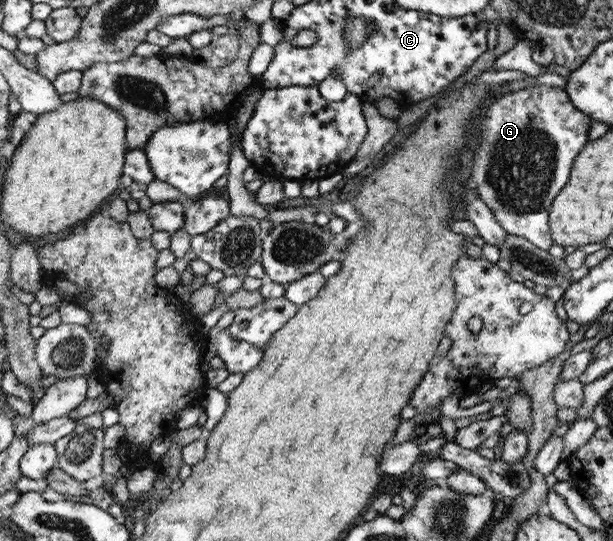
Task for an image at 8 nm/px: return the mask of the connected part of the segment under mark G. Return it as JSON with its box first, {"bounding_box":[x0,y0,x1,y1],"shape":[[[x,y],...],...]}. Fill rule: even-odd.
{"bounding_box":[473,85,592,251],"shape":[[[535,85],[505,94],[487,106],[481,117],[476,117],[474,126],[481,145],[477,145],[473,153],[473,188],[507,234],[523,237],[535,247],[549,251],[554,244],[549,234],[549,210],[555,196],[569,181],[573,160],[589,143],[587,131],[592,120],[573,105],[564,88],[549,85]]]}

